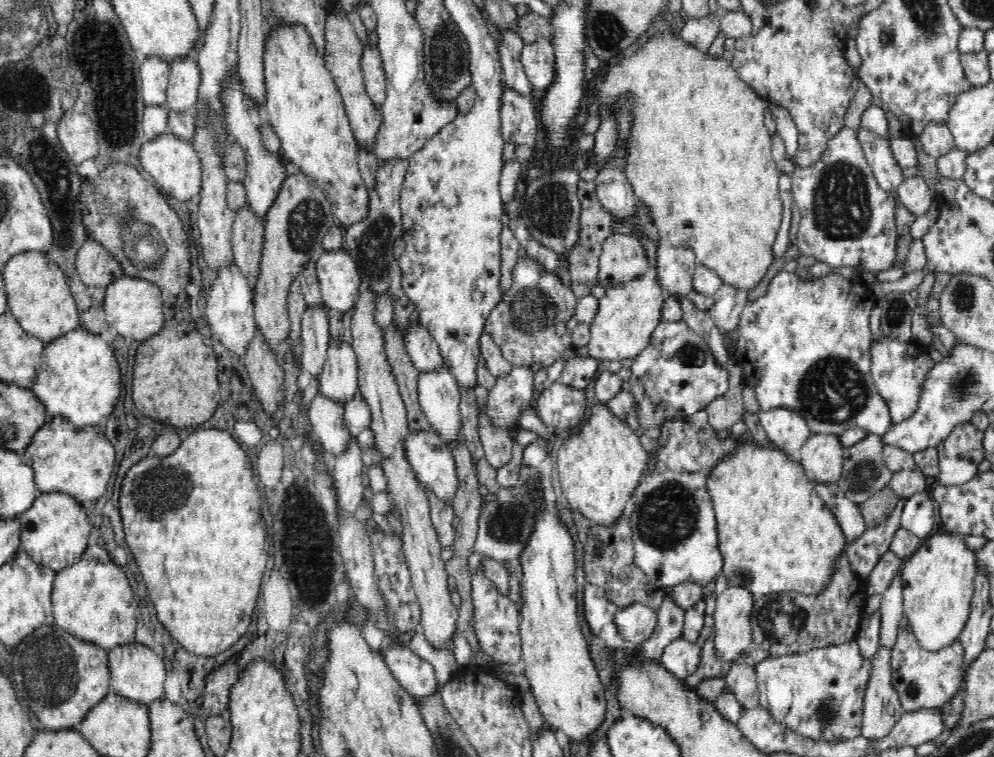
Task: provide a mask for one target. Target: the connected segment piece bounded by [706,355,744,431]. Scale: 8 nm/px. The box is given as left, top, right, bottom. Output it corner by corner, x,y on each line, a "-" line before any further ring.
730,355
726,364
728,390
707,404
706,412
710,426
717,431
728,429
743,418
742,406
742,367

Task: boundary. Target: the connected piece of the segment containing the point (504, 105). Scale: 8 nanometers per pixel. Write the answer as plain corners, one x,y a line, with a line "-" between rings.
505,86
504,91
501,92
501,131
504,141
506,143
514,142
516,145
526,144
530,147
536,145
536,138
538,138
538,118
536,118
536,111
530,99
519,95
516,91
512,91
510,87

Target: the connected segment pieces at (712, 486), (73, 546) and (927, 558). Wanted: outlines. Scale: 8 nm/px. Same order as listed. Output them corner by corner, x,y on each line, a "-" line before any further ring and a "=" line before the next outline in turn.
752,442
740,444
736,446
736,454
734,456
725,456
719,458
715,463
715,467
711,469
706,476
706,489
711,497
711,504
714,506
714,513
717,521
717,533
719,540
719,550
723,557
723,570
721,571
727,578
729,586
738,586
745,588
752,593
753,600
758,600
762,595
768,595
773,592
790,592
796,591
801,593
821,593
827,587
827,581
831,577
831,566
835,558
847,548
847,540
845,539
840,525
836,521
832,512
828,510
826,504
820,499
814,482
810,475
803,469
798,459
791,455
787,455
778,448
758,446
=
38,493
29,510
19,516
21,549
39,566
50,571
62,571
77,564
88,548
90,522
84,507
65,493
=
937,529
930,534
901,568
903,612
925,649
941,649
959,638
969,618
977,573
977,554
969,550
962,535

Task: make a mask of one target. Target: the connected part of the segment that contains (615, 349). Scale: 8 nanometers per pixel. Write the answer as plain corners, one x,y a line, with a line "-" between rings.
642,275
630,281
616,282
598,299
598,310
590,325
590,357
602,360
635,359
650,342
651,334
661,321
666,296
653,275

